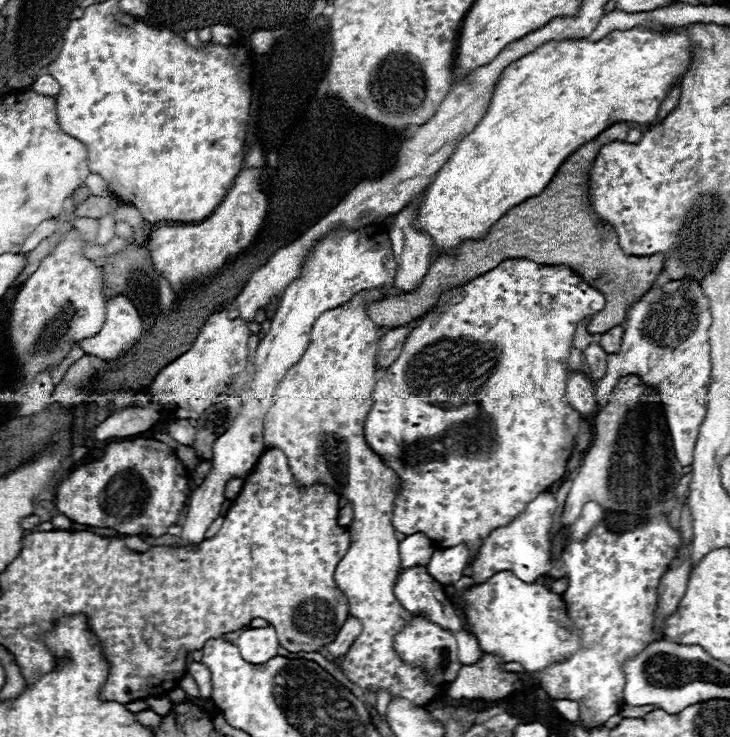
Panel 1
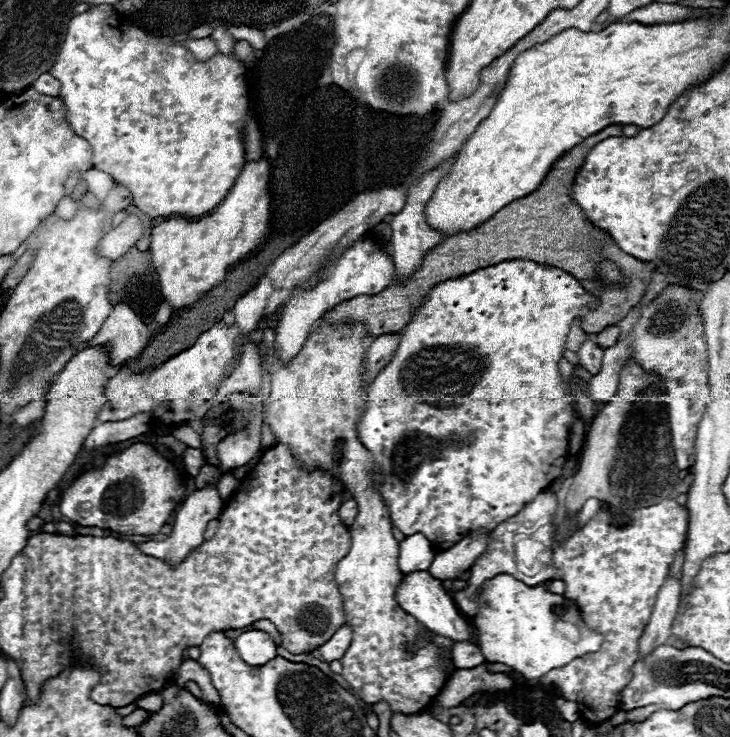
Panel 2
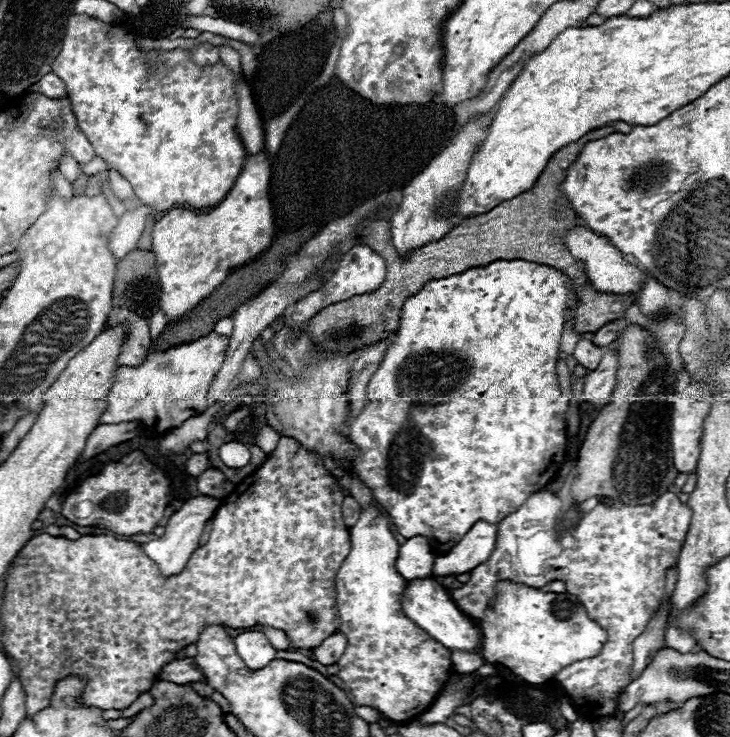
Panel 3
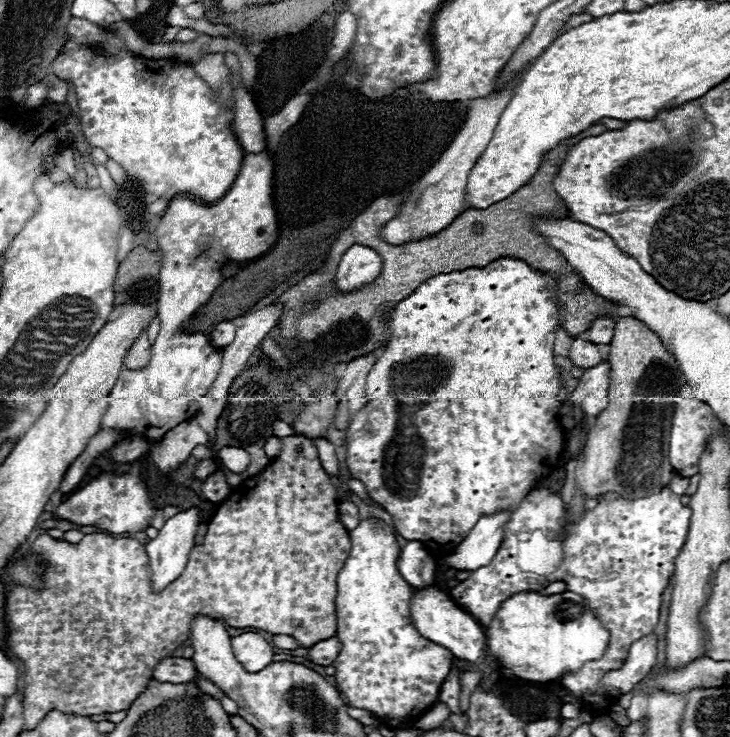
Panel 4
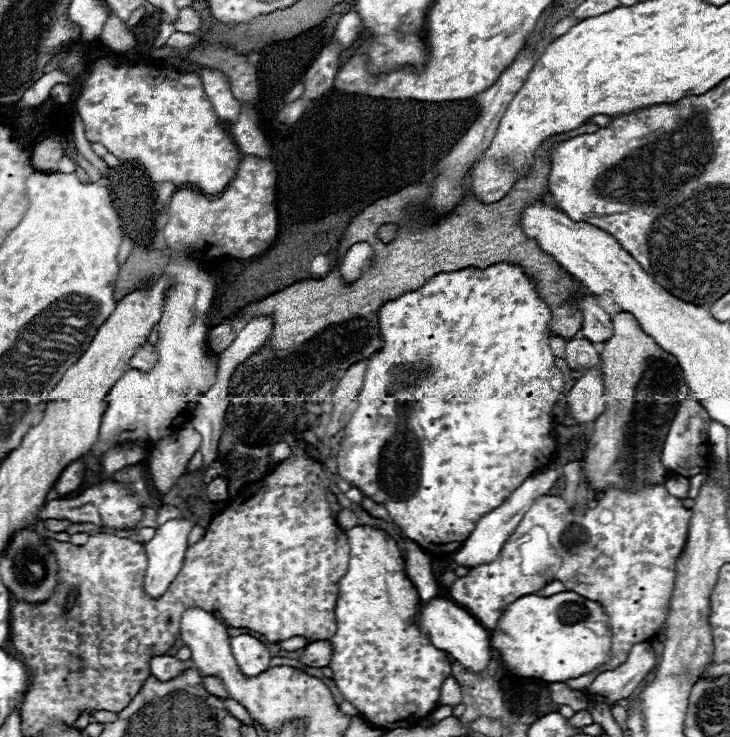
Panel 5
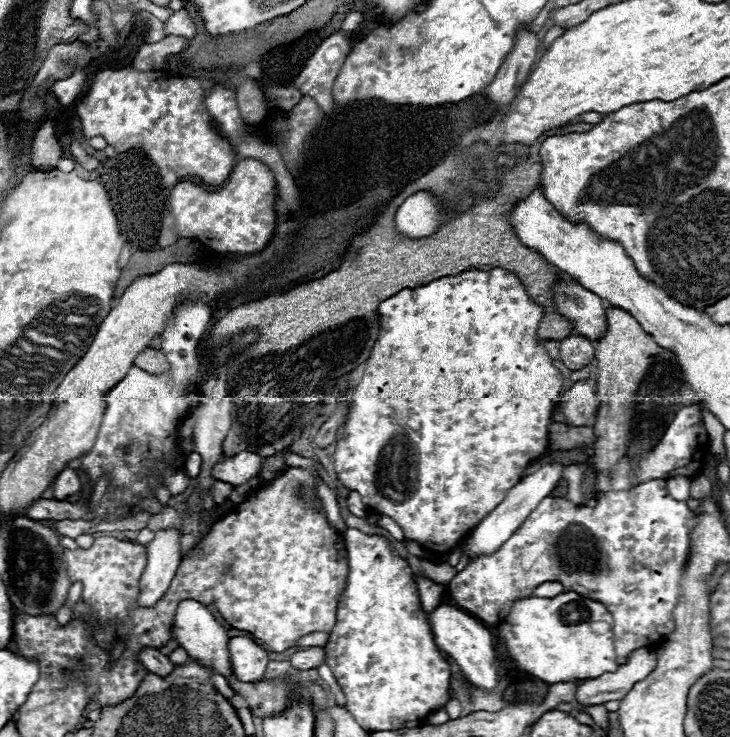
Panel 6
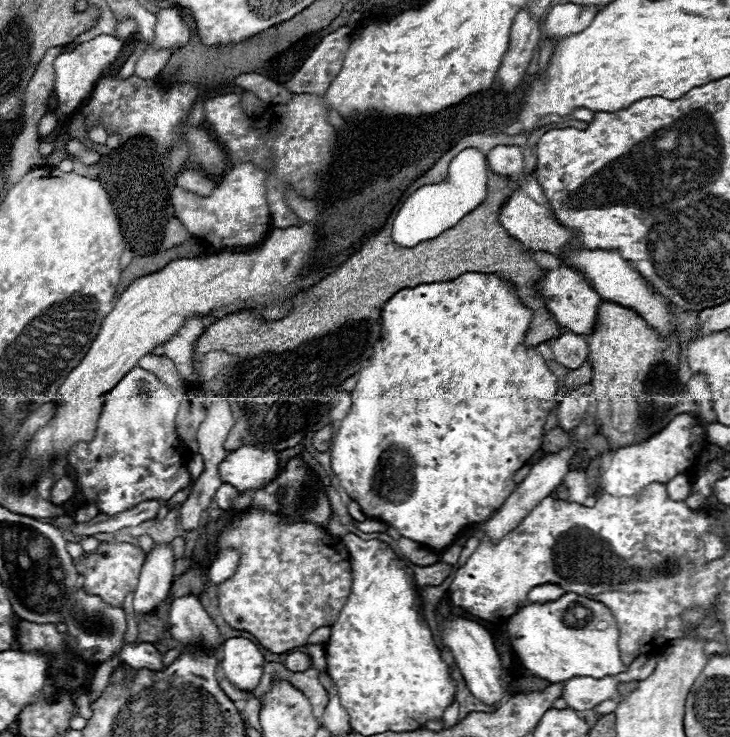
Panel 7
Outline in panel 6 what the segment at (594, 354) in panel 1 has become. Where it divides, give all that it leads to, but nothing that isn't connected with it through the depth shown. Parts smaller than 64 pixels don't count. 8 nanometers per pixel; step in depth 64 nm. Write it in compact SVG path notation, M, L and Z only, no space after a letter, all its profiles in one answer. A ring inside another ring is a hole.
M566 336L560 340L560 360L570 370L580 370L594 360L594 346L584 336Z

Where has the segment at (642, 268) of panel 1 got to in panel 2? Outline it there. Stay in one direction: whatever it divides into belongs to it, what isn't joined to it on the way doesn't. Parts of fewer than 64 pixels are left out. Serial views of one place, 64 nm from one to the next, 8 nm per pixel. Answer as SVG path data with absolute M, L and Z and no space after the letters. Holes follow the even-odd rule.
M612 124L612 126L606 126L604 130L592 134L590 138L582 140L578 146L568 150L562 158L558 158L552 164L550 172L546 174L546 178L538 186L538 190L534 190L532 194L528 194L524 198L510 202L508 206L498 210L498 214L494 214L494 218L482 222L474 230L470 230L470 232L462 230L454 236L444 238L438 246L434 246L430 252L424 254L422 264L412 274L412 278L398 280L398 276L396 276L394 282L386 290L382 290L374 296L356 296L352 300L346 300L346 302L330 308L328 312L324 312L320 320L330 322L332 326L346 324L346 322L348 324L364 322L366 334L374 336L374 338L382 336L382 334L394 334L406 326L406 322L412 316L412 306L420 304L422 298L428 294L428 290L434 284L470 274L478 268L494 266L504 260L532 260L538 264L550 264L560 270L566 270L568 274L578 278L578 282L582 284L584 290L588 290L590 294L594 294L600 300L596 310L588 310L580 318L580 328L586 334L598 334L606 326L620 322L630 312L630 308L642 300L642 296L650 284L654 266L644 264L644 262L624 254L606 232L594 228L592 222L582 214L580 206L574 202L572 192L570 192L574 174L576 174L578 166L584 162L588 150L594 144L598 144L600 140L610 138L610 136L622 136L622 128ZM600 256L612 258L624 270L624 274L628 276L628 282L630 282L626 288L602 286L596 280L594 262Z

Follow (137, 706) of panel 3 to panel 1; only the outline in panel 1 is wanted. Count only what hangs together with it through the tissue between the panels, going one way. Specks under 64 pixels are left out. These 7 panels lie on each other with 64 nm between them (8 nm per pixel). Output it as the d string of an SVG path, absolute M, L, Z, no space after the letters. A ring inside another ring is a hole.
M150 696L144 699L144 702L147 704L148 708L156 712L160 716L165 716L172 712L171 702L165 696L162 697L153 697Z

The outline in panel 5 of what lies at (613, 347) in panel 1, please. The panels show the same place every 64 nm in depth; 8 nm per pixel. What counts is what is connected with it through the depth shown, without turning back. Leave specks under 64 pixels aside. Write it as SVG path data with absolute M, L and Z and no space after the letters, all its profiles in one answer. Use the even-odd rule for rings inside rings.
M584 294L578 300L578 308L582 312L582 336L590 338L590 342L604 342L612 336L612 322L610 322L610 314L606 314L600 304L598 298L592 294Z

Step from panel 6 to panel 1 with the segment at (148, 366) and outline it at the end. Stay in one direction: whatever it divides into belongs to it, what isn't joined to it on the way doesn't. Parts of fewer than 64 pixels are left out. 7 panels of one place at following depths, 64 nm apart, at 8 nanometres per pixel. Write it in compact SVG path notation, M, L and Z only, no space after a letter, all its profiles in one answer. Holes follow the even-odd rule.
M116 296L108 298L102 330L92 338L80 340L78 346L88 354L94 354L106 362L114 362L140 340L142 332L144 324L138 310L128 298Z

